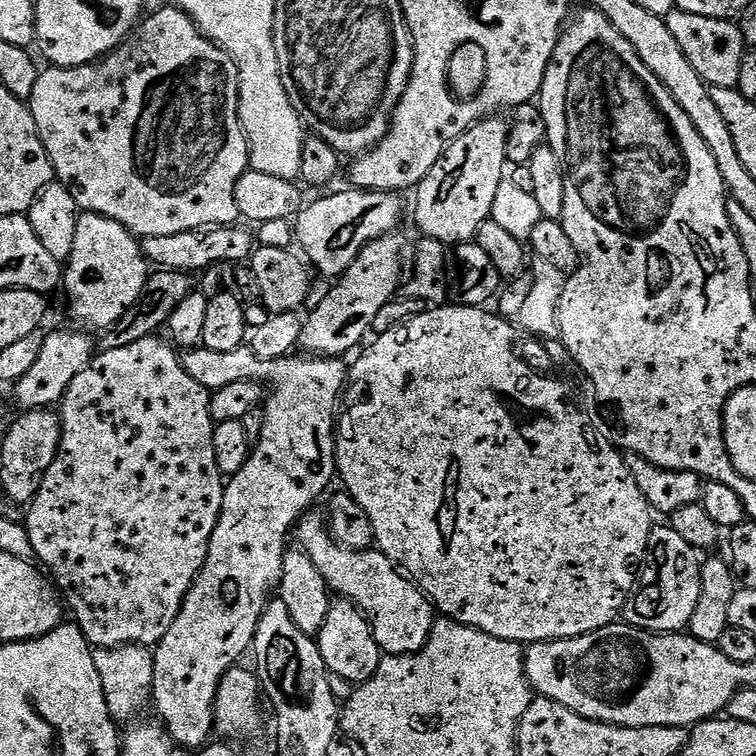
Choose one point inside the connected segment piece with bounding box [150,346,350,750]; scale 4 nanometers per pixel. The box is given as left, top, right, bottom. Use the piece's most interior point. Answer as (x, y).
(289, 467)

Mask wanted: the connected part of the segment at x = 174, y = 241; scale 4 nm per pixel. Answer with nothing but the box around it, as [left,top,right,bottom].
[142,226,254,274]

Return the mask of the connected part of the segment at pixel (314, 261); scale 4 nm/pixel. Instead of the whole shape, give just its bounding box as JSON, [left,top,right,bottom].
[295,190,401,278]

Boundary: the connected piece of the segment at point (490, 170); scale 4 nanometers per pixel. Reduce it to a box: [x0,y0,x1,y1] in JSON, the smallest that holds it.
[415,118,510,246]

